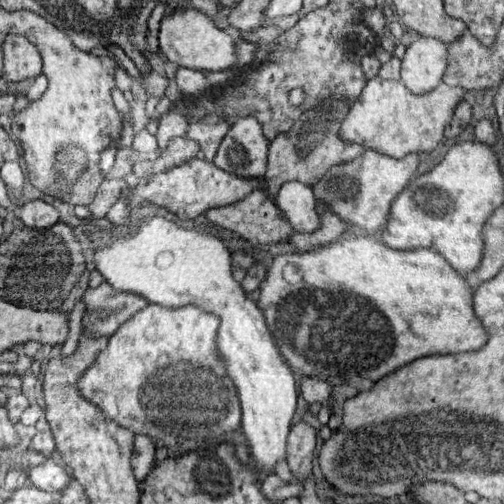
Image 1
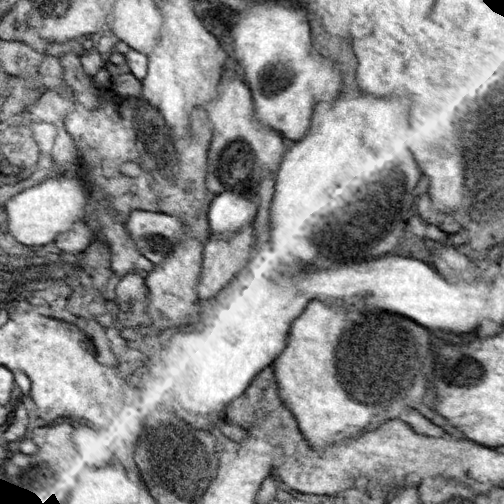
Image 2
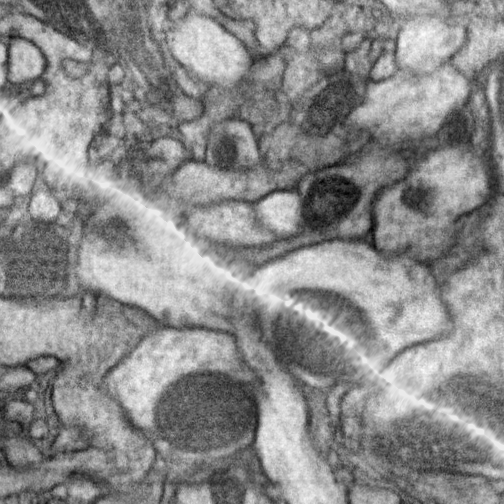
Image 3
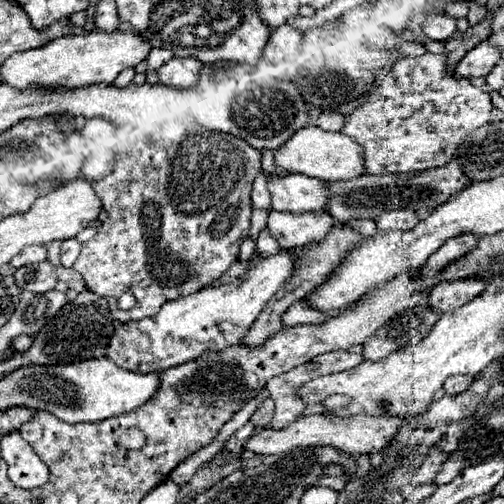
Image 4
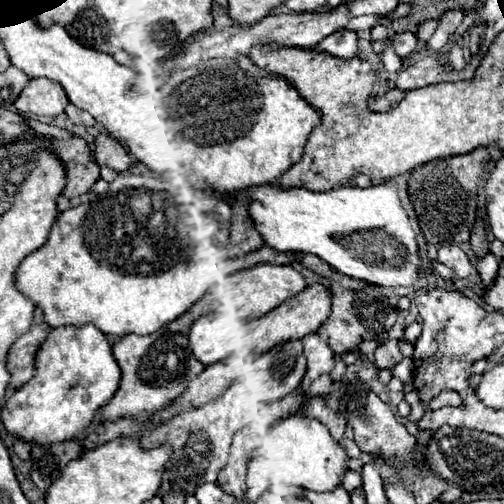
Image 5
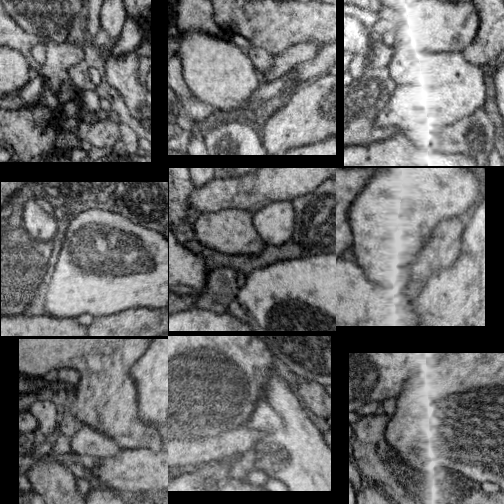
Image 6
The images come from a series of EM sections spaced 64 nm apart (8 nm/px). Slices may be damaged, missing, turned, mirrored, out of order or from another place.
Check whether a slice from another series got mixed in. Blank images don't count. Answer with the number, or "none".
4

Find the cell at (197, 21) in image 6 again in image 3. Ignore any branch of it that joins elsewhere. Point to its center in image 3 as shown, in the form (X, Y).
(201, 0)

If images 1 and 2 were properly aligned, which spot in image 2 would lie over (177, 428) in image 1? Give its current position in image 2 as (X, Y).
(400, 380)

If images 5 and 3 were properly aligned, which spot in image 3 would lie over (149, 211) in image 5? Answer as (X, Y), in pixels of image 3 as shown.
(307, 348)

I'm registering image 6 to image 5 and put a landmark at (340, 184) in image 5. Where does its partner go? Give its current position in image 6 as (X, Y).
(108, 317)

